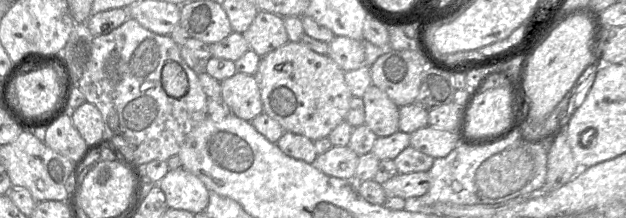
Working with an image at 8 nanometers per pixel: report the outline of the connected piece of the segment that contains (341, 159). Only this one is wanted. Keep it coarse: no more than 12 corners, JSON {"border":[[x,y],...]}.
{"border":[[333,146],[312,165],[328,176],[353,179],[359,157]]}

